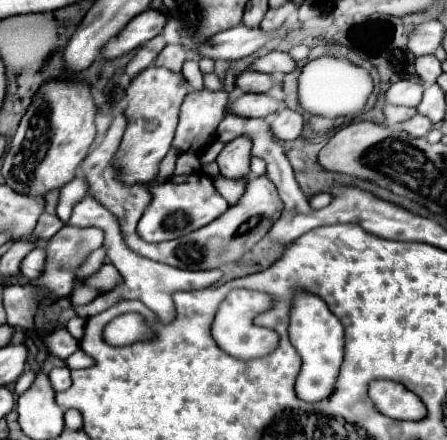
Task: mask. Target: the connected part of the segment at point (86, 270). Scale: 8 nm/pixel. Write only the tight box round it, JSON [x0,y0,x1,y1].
[76,247,106,281]

